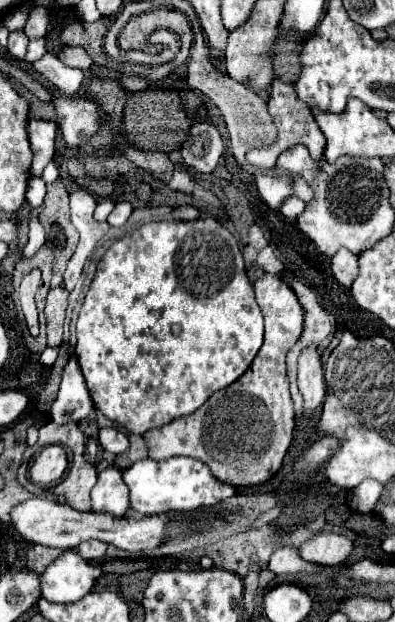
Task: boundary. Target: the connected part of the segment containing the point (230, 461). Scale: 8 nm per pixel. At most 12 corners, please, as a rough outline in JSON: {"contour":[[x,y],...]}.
{"contour":[[254,283],[264,345],[194,413],[142,435],[234,487],[270,481],[296,425],[286,353],[302,305]]}

